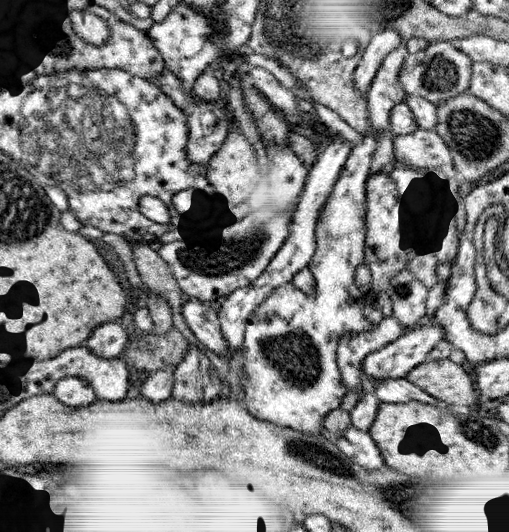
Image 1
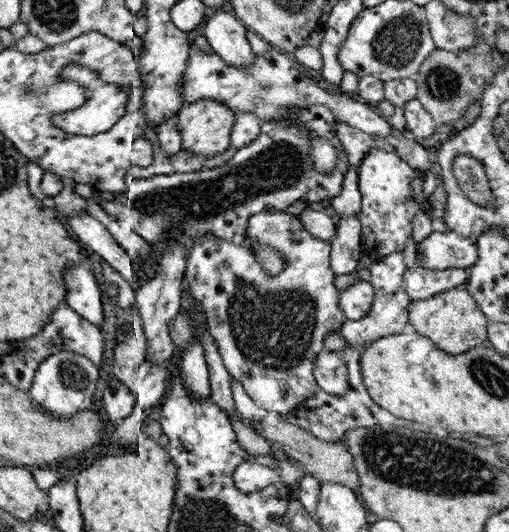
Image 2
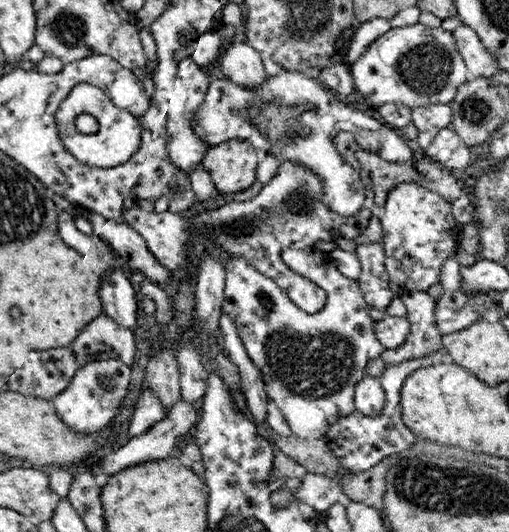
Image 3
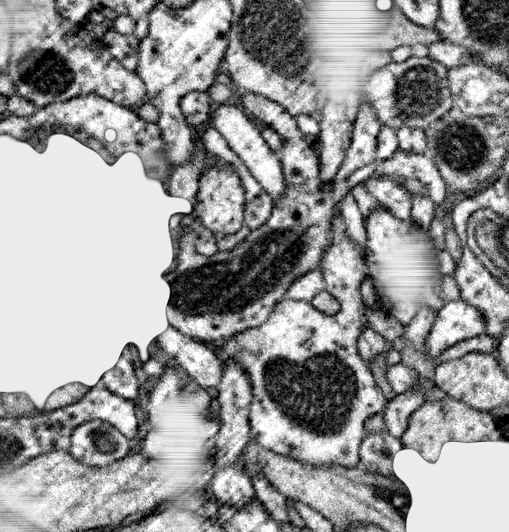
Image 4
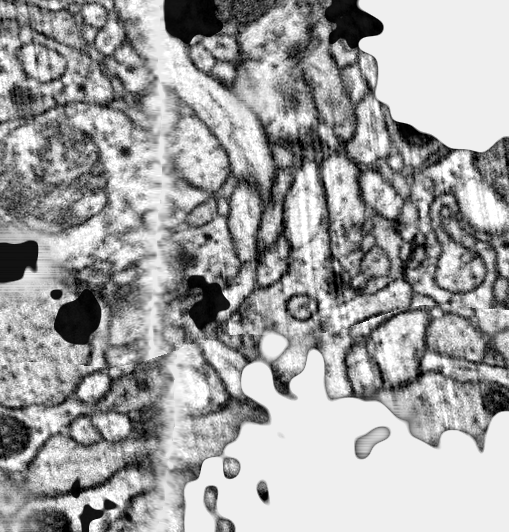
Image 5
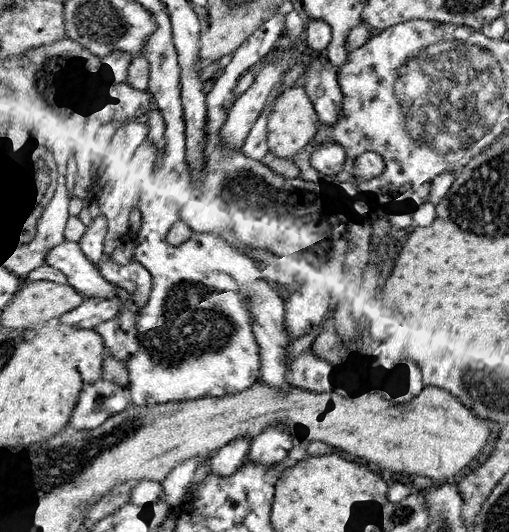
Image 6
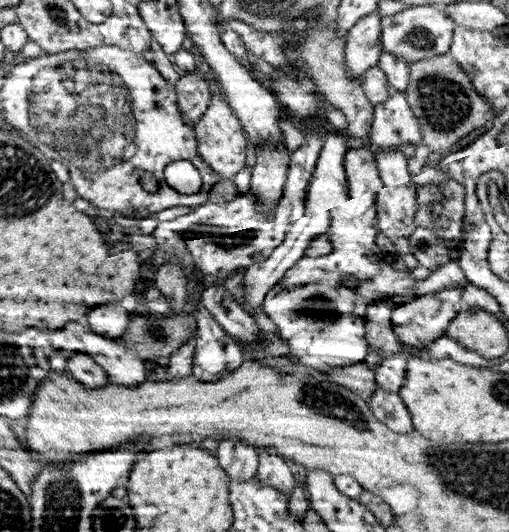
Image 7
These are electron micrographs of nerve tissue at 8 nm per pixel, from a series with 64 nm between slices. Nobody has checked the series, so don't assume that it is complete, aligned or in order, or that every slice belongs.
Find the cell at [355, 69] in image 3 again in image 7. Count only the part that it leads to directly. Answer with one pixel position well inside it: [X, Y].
[419, 34]

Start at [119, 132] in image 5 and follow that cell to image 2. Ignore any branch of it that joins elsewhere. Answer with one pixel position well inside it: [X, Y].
[16, 91]

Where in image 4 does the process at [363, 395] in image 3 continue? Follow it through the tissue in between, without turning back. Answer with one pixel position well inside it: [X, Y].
[379, 453]

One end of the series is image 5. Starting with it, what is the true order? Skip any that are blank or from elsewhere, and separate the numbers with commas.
5, 7, 1, 6, 4, 2, 3

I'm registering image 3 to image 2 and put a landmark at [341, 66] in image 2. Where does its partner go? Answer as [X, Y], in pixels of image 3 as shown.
[367, 87]

